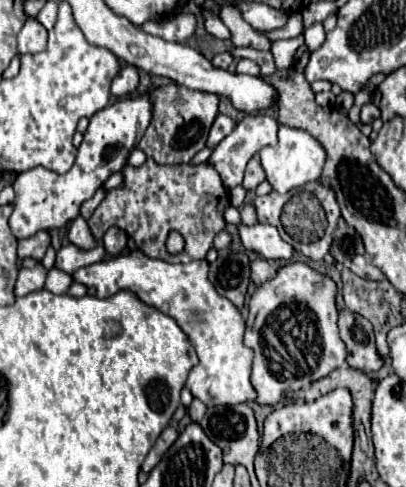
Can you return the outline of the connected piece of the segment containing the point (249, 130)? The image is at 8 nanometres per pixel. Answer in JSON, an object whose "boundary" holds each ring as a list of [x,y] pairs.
{"boundary":[[[261,113],[254,115],[247,114],[246,117],[236,125],[236,129],[216,145],[216,149],[212,151],[212,155],[210,155],[208,161],[212,161],[214,169],[220,173],[222,183],[224,183],[228,189],[232,189],[232,187],[236,187],[236,185],[242,185],[242,177],[244,177],[244,169],[246,169],[248,161],[250,161],[262,147],[274,145],[274,143],[276,143],[276,133],[278,133],[278,121],[274,119],[274,117],[268,117],[268,115]]]}

